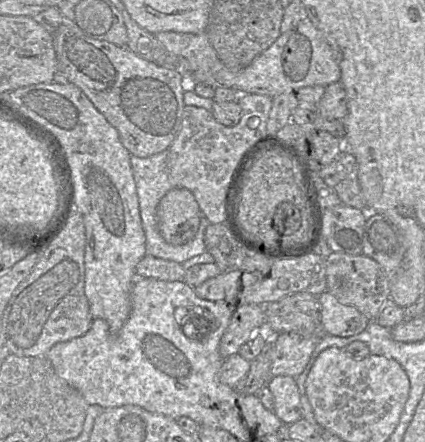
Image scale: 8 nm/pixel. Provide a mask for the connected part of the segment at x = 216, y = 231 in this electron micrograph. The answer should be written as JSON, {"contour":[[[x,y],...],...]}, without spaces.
{"contour":[[[224,223],[210,224],[205,230],[206,251],[211,254],[221,272],[241,270],[243,247]]]}

